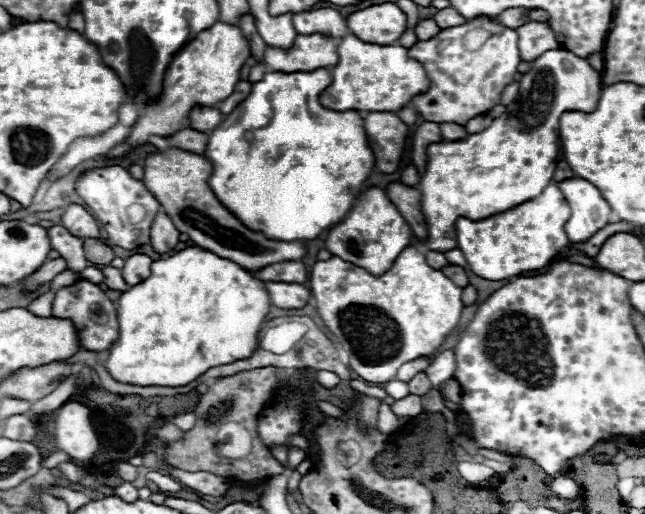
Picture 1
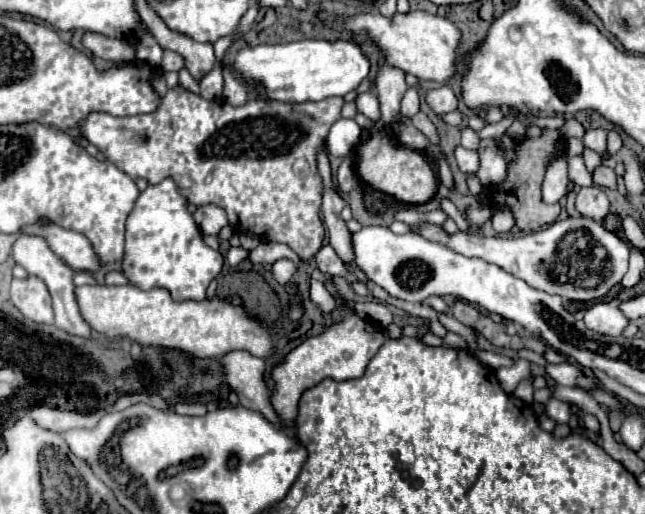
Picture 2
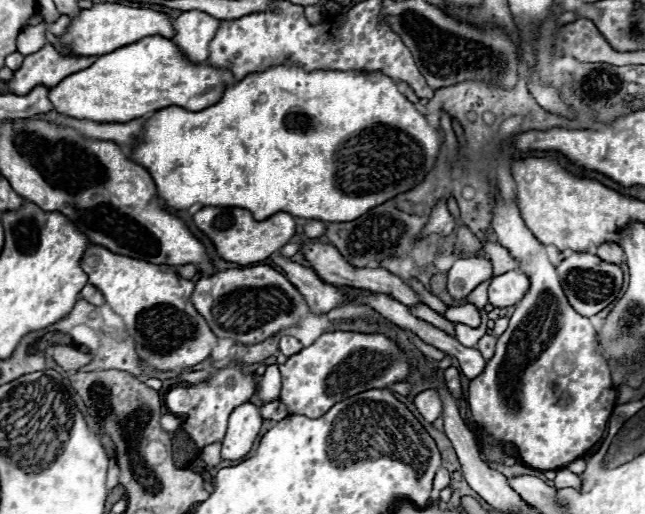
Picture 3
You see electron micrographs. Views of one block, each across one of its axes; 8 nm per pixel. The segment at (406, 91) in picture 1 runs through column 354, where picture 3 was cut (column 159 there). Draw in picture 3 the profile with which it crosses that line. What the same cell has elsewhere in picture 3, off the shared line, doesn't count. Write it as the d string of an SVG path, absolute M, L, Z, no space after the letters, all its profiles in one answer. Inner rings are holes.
M150 36L134 44L122 46L110 54L104 54L92 66L66 76L50 90L50 100L60 114L70 114L72 118L90 118L92 122L126 122L126 118L138 118L138 114L146 116L168 106L182 106L196 112L216 104L222 98L228 86L224 80L224 72L226 68L192 64L172 40L166 40L162 36Z

